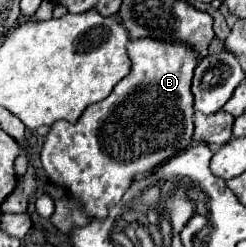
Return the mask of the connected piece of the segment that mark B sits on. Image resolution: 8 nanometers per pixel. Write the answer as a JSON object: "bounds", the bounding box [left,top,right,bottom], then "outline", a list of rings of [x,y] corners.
{"bounds":[41,39,197,219],"outline":[[[135,39],[129,43],[129,59],[133,61],[131,73],[123,77],[111,95],[99,103],[89,105],[79,121],[57,121],[45,137],[41,149],[41,163],[49,183],[65,189],[81,203],[89,219],[105,219],[115,199],[121,199],[137,175],[149,173],[163,165],[175,153],[191,147],[193,141],[193,97],[191,77],[197,65],[195,53],[183,43],[165,43],[155,39]]]}

